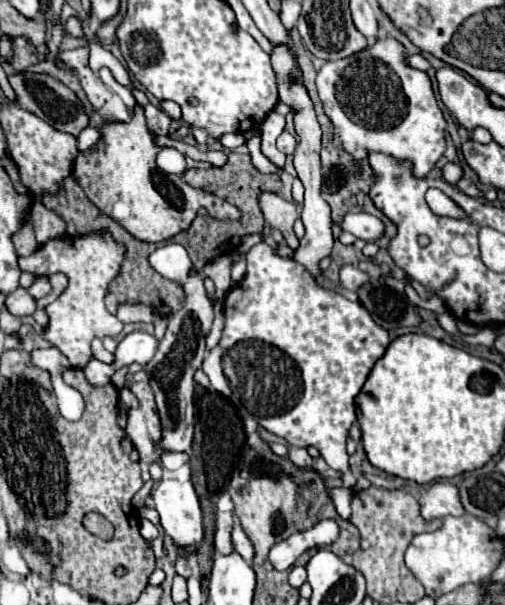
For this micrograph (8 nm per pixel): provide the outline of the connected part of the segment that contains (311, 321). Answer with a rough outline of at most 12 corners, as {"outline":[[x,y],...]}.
{"outline":[[260,242],[212,386],[354,488],[354,398],[390,338]]}

